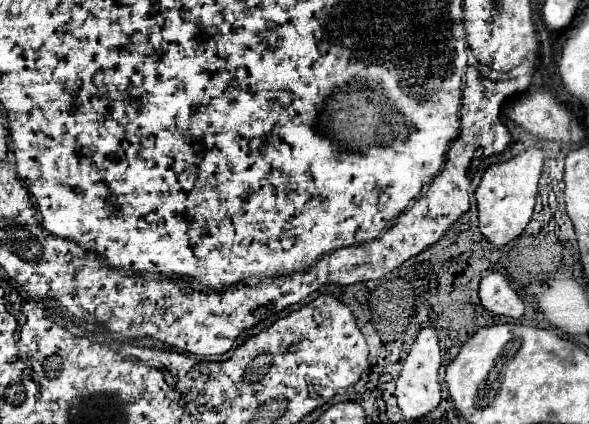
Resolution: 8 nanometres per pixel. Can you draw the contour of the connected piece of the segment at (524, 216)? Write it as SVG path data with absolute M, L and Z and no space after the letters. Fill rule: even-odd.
M538 144L526 148L518 156L496 162L484 170L484 176L476 188L476 202L478 202L478 220L480 220L480 232L494 244L494 246L506 246L510 240L514 240L530 222L534 198L538 194L538 178L542 170L542 148Z

